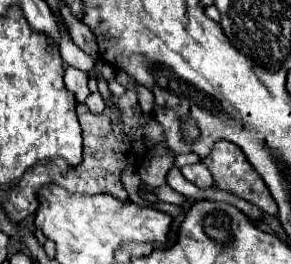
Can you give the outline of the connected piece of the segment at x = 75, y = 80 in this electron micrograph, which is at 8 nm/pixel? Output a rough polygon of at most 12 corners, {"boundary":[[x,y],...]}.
{"boundary":[[75,67],[65,69],[65,87],[77,103],[85,103],[89,75]]}

